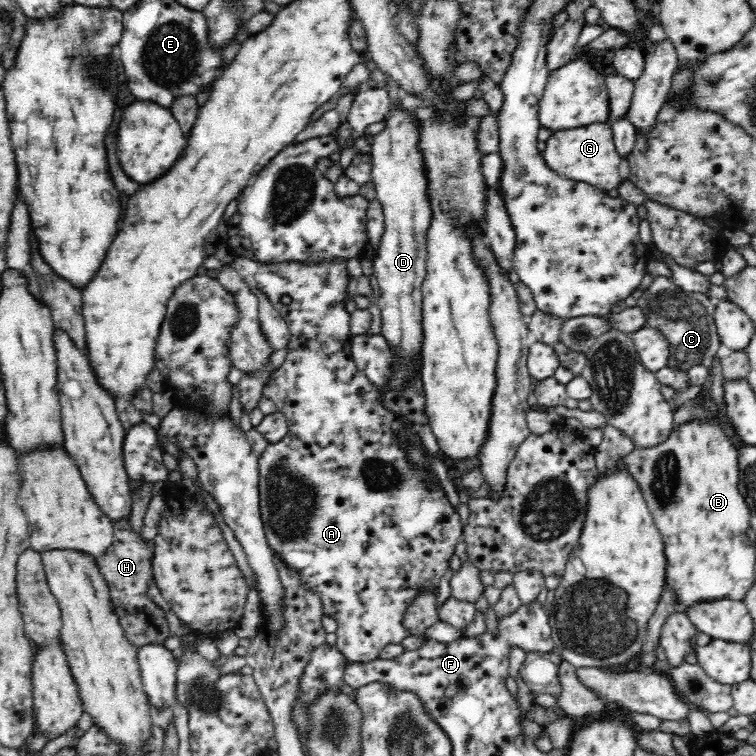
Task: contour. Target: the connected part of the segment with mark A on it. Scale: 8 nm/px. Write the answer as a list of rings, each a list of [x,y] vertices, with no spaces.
[[[236,256],[231,262],[231,266],[240,273],[248,285],[252,288],[258,288],[260,292],[266,294],[274,308],[286,321],[289,330],[284,363],[270,374],[261,394],[262,397],[268,398],[276,404],[276,408],[286,415],[288,422],[288,434],[276,444],[269,444],[264,453],[259,456],[259,509],[267,533],[267,541],[275,553],[275,557],[284,563],[284,567],[299,576],[300,586],[305,591],[315,592],[320,597],[323,616],[330,616],[338,622],[335,642],[338,652],[347,662],[361,663],[378,659],[383,648],[388,644],[399,644],[409,636],[402,624],[404,609],[417,593],[417,589],[432,587],[438,591],[440,578],[450,566],[449,561],[454,555],[455,546],[462,540],[463,524],[460,522],[456,507],[450,504],[446,495],[438,491],[426,491],[419,472],[414,472],[406,463],[404,451],[398,447],[396,436],[393,433],[394,413],[384,405],[380,387],[372,383],[362,371],[357,369],[351,351],[351,340],[355,334],[351,331],[351,316],[346,310],[350,277],[348,262],[346,257],[332,257],[327,261],[318,262],[308,261],[308,259],[258,262]]]

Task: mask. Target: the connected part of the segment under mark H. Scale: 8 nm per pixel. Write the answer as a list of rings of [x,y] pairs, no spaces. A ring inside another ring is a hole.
[[[130,515],[116,519],[113,527],[114,542],[104,550],[97,564],[110,585],[110,596],[116,614],[120,617],[128,640],[137,648],[150,643],[162,643],[173,634],[166,619],[166,609],[148,597],[150,584],[155,584],[153,561],[156,543],[154,539],[144,539],[142,532],[136,532],[132,528]]]

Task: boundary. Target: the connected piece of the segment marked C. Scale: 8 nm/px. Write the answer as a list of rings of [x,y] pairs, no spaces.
[[[657,276],[652,280],[644,294],[636,300],[635,306],[645,316],[644,326],[659,330],[666,339],[669,348],[666,367],[685,372],[700,363],[707,366],[712,362],[712,356],[716,355],[721,345],[713,317],[719,301],[718,298],[710,298],[705,294],[682,290],[668,276]]]

